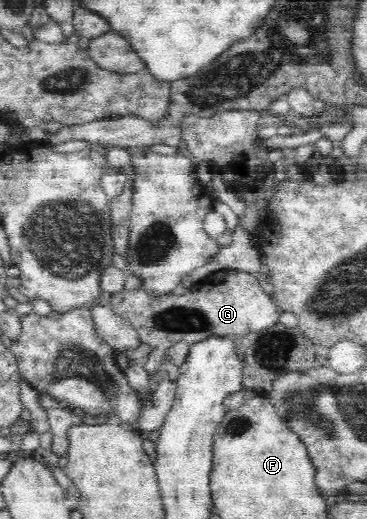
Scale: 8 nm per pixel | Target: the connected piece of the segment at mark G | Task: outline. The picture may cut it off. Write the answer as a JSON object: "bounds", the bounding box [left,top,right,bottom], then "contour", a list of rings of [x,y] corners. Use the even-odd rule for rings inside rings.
{"bounds":[106,269,281,376],"contour":[[[234,269],[207,277],[197,287],[180,296],[172,293],[153,295],[143,288],[134,291],[123,289],[106,296],[106,302],[115,314],[122,316],[137,331],[143,344],[151,346],[151,352],[142,360],[150,376],[156,373],[173,343],[183,341],[195,344],[210,336],[259,332],[276,325],[281,315],[277,302],[261,289],[257,278]]]}

